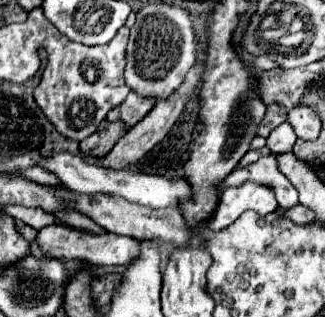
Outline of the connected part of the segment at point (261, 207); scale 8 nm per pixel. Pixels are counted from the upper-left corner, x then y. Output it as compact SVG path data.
M244 182L238 188L226 188L220 196L216 214L212 216L212 220L206 222L206 226L212 230L228 228L246 210L254 210L258 214L274 212L276 198L272 188L256 182Z

